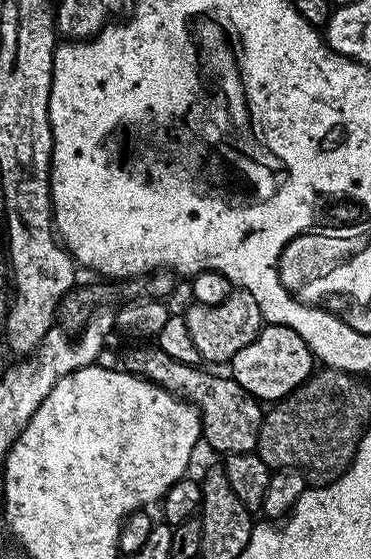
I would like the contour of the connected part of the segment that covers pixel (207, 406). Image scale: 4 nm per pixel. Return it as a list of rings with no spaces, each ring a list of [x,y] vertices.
[[[157,345],[134,347],[130,352],[125,352],[124,367],[131,375],[139,375],[172,392],[179,399],[194,404],[198,408],[198,416],[202,418],[202,439],[212,450],[219,451],[219,456],[257,451],[263,404],[229,374],[213,375],[210,371],[201,371],[201,366],[176,361],[176,357],[168,357],[168,353]]]

